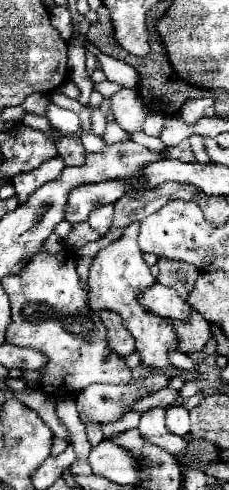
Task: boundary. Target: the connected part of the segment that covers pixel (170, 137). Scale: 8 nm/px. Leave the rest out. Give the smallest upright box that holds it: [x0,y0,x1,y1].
[159,116,195,146]

